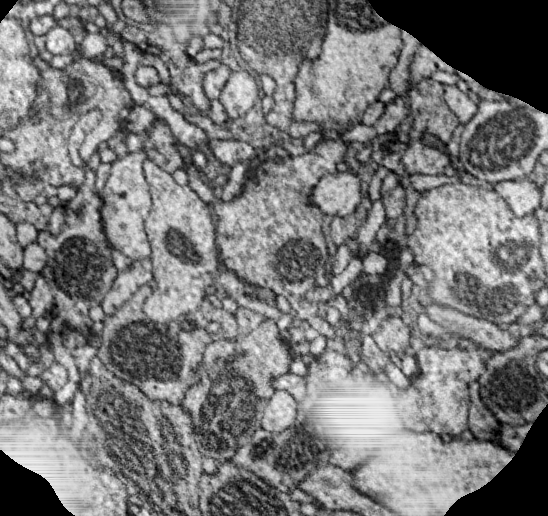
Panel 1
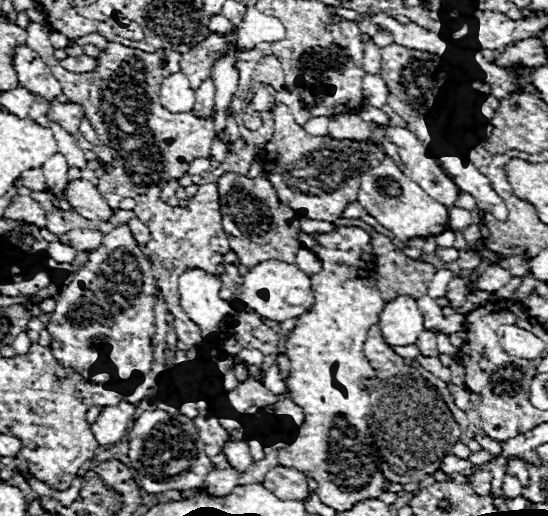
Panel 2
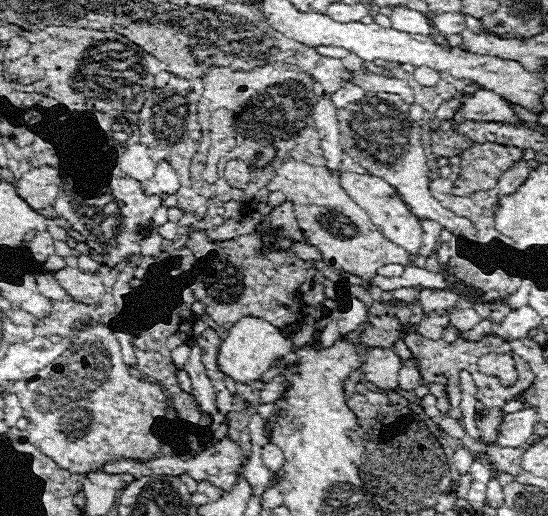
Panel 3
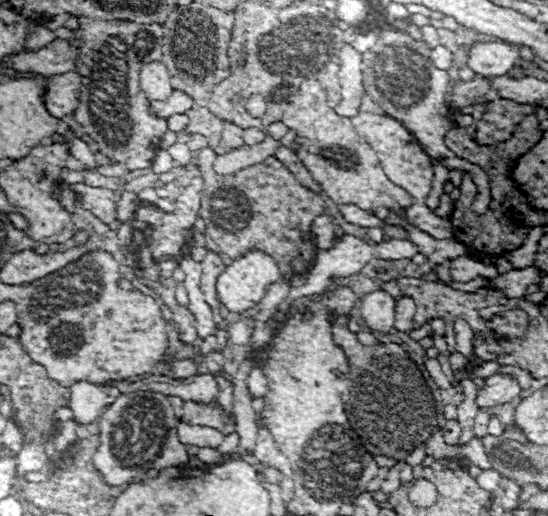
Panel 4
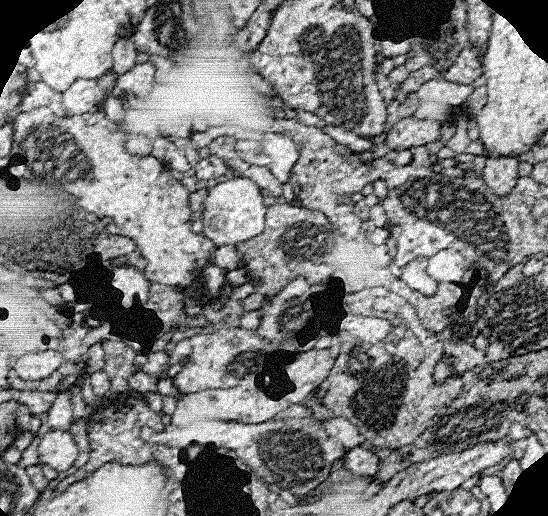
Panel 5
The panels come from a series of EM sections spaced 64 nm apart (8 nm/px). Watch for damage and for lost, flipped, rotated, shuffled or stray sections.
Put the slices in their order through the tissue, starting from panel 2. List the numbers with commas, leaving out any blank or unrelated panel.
2, 5, 3, 4, 1

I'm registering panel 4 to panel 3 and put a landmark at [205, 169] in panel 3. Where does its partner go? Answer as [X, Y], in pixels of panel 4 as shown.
[224, 94]

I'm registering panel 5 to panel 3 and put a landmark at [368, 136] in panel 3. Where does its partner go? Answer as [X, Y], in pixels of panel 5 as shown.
[296, 445]

